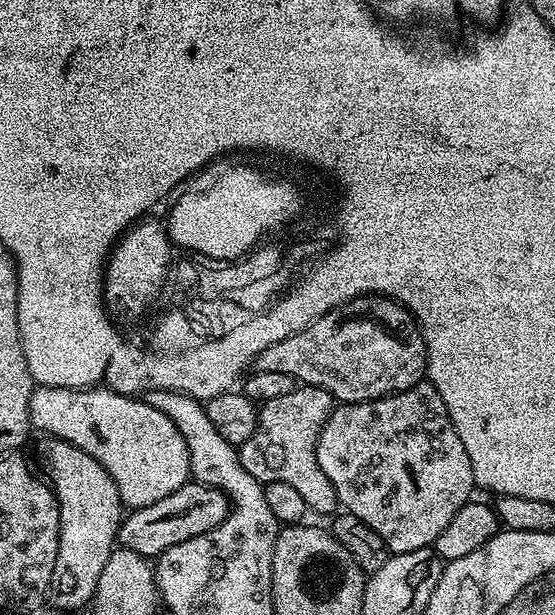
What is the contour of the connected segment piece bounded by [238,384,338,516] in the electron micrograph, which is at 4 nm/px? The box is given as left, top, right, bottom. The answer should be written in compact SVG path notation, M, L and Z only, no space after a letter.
M300 384L294 390L290 390L290 394L270 398L270 402L259 405L254 434L250 434L250 438L246 438L246 442L239 445L238 448L241 466L246 468L247 473L252 474L263 485L270 482L287 482L289 486L294 486L294 490L298 490L298 494L302 494L306 506L320 516L328 516L338 508L334 482L330 482L330 478L326 478L322 466L318 466L318 454L316 453L318 438L330 418L333 407L332 396L326 390L322 390L318 386Z

